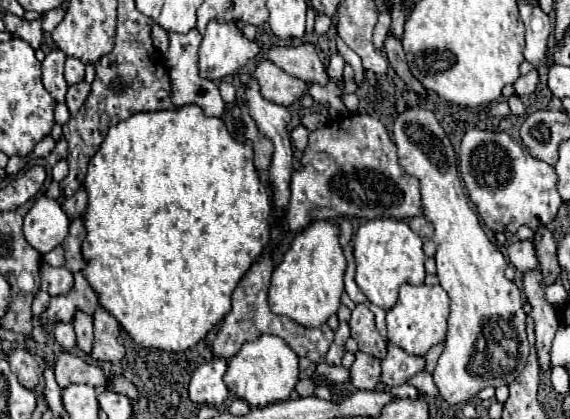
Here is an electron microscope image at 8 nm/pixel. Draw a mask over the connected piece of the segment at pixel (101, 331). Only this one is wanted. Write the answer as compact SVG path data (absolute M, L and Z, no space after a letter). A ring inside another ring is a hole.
M103 307L95 309L93 319L95 319L95 341L93 341L91 357L95 361L119 363L125 357L125 347L117 319Z

